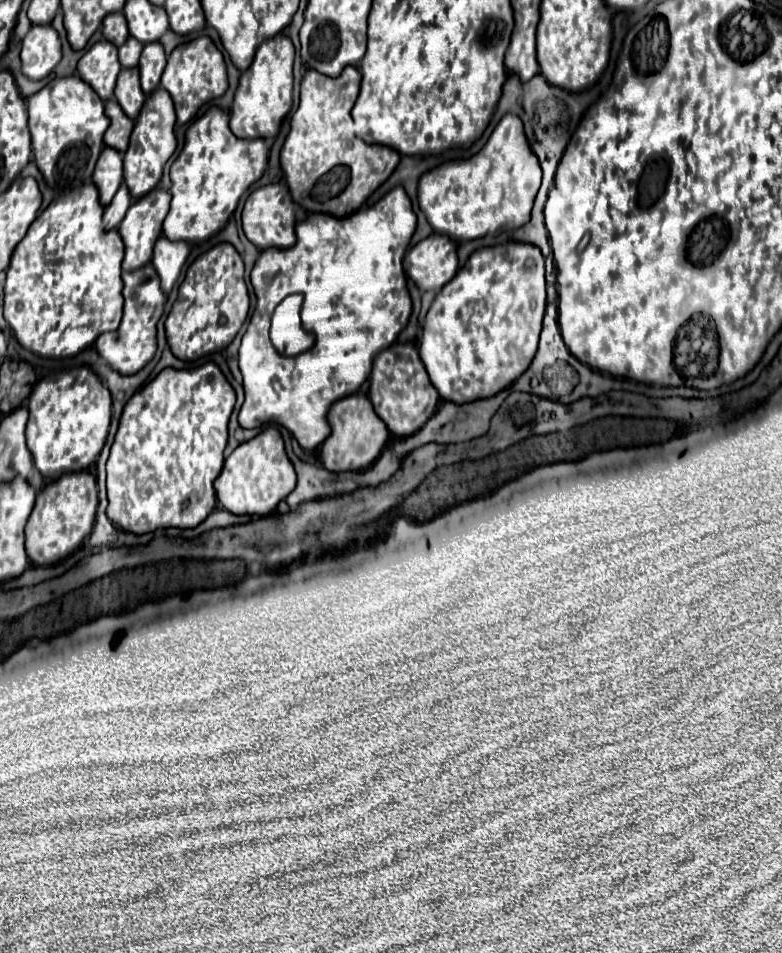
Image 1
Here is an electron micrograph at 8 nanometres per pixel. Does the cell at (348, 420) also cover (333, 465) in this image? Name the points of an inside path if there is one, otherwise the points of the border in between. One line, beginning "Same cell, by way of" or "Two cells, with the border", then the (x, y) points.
Same cell, by way of (340, 442), (330, 452)

